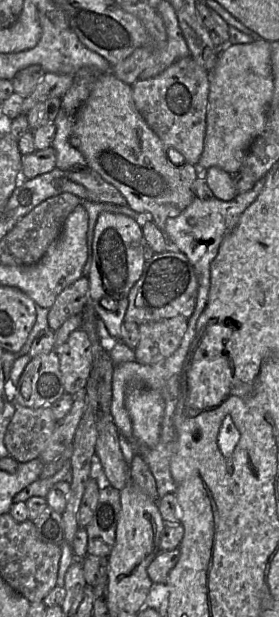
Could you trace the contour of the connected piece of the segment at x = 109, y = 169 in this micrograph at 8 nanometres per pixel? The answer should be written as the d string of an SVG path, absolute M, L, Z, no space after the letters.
M113 73L100 76L74 117L72 134L80 141L77 149L83 154L87 167L113 185L124 196L132 210L147 216L162 232L166 220L180 215L194 200L193 184L201 175L201 171L196 165L175 165L168 159L162 141L136 108L132 86L118 79Z

